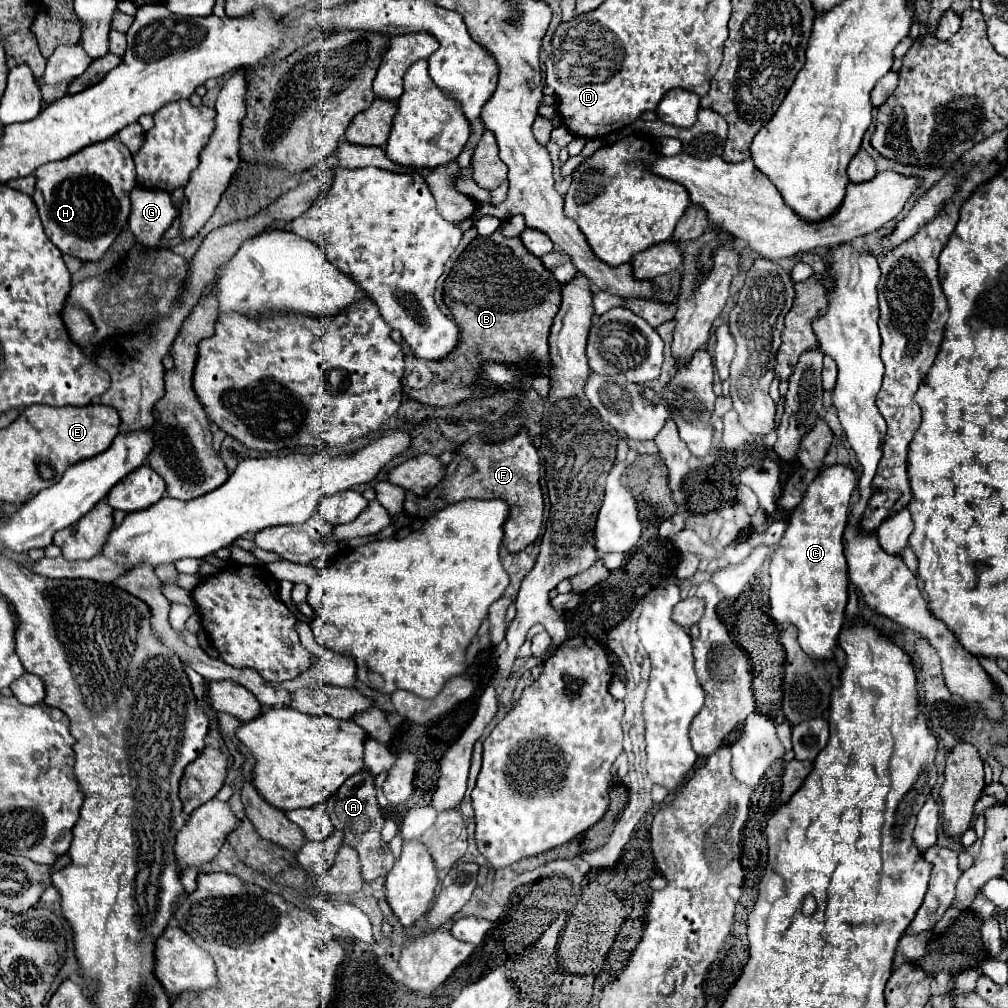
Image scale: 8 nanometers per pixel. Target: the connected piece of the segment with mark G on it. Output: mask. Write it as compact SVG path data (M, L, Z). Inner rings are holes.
M135 186L131 192L129 230L145 246L155 248L167 228L175 222L179 210L165 190L147 190Z

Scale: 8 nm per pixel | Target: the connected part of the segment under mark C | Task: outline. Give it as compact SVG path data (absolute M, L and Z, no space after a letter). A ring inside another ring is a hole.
M829 466L819 472L819 476L809 484L803 502L791 512L787 530L777 546L777 550L771 554L771 588L769 588L769 602L771 602L771 616L777 624L791 624L799 630L799 644L807 656L813 660L831 660L833 652L837 648L839 632L845 620L845 606L847 606L847 562L843 556L843 530L847 524L849 504L851 496L857 486L857 476L851 470L851 466Z

